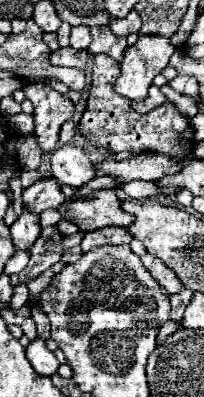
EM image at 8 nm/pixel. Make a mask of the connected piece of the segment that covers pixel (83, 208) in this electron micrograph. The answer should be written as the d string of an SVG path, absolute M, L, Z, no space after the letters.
M100 189L88 197L72 197L58 209L70 223L78 225L80 231L96 231L106 225L126 227L132 225L132 215L120 207L120 199L114 189Z

